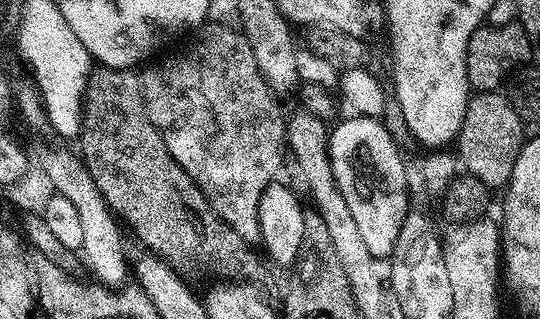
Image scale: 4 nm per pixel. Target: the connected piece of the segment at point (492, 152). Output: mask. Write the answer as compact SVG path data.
M501 91L471 95L456 141L456 156L461 167L469 175L484 182L486 188L505 189L512 178L512 166L516 166L516 158L524 143L522 128L523 120L516 110L512 110L509 99Z

